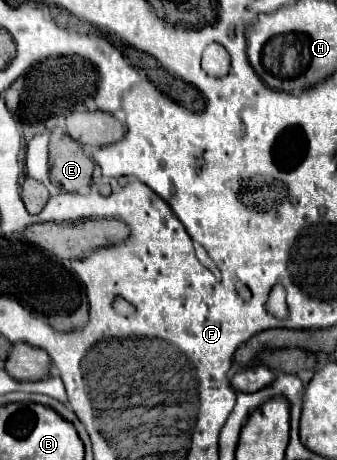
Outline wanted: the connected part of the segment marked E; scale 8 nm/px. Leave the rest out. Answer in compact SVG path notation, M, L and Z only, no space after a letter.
M64 129L50 133L50 181L68 193L84 193L92 185L94 161Z

